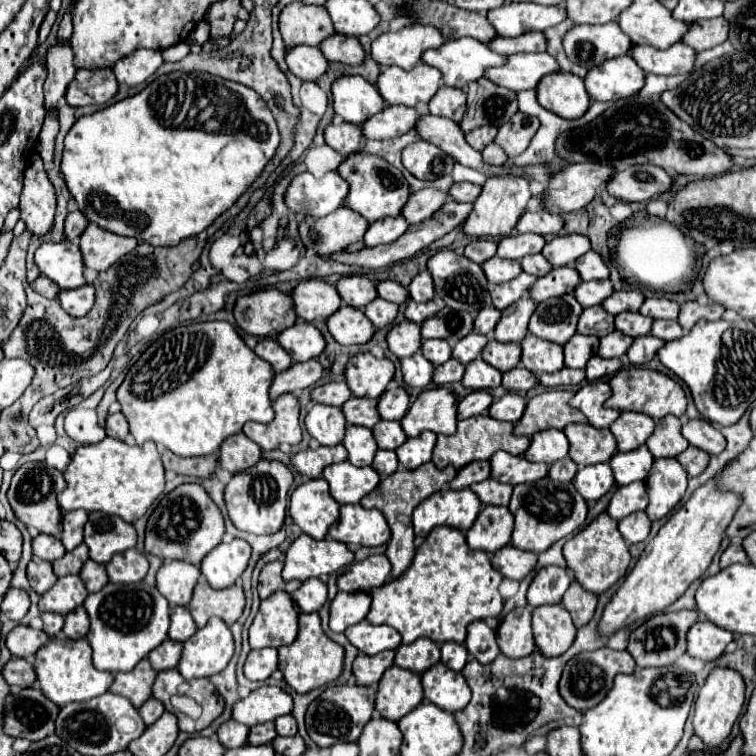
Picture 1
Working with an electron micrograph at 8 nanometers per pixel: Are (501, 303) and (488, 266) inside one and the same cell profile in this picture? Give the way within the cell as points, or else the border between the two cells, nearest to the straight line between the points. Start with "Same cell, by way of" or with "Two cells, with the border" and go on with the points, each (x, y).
Two cells, with the border (489, 285), (501, 284), (506, 283), (507, 281), (512, 281), (515, 277), (517, 277), (517, 275), (519, 275), (519, 273), (522, 272)

